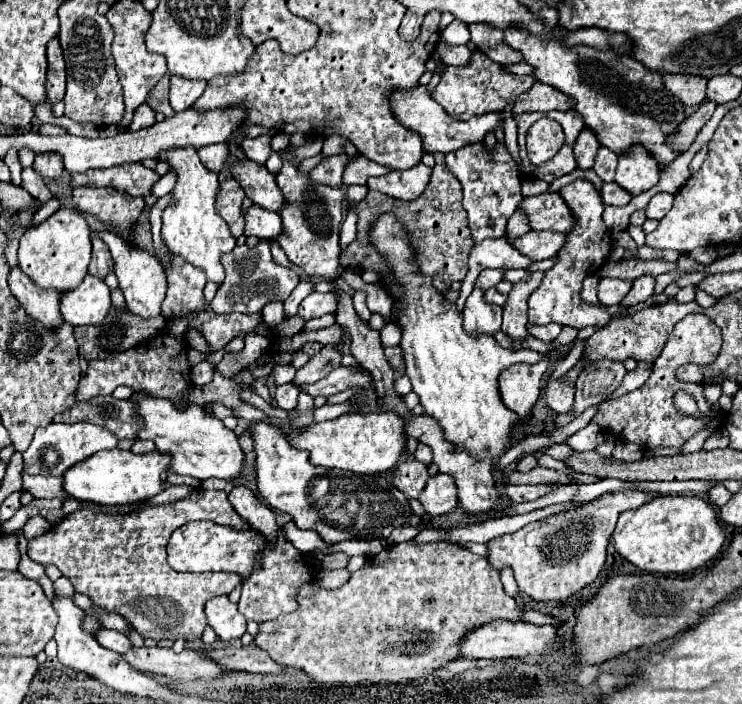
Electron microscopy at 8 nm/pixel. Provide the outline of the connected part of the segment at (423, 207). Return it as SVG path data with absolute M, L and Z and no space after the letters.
M439 152L433 154L436 166L432 168L432 180L428 184L428 188L422 192L420 198L412 200L412 202L400 202L388 196L382 196L380 192L368 192L368 196L356 206L358 212L358 236L356 240L342 252L340 256L340 266L362 272L366 268L378 268L382 266L380 256L376 254L376 250L372 250L372 246L364 240L368 240L368 230L370 224L374 222L374 218L378 218L384 212L394 212L396 218L408 228L410 232L410 240L412 246L416 250L416 262L422 270L422 274L432 276L432 284L436 290L444 292L450 288L450 284L454 280L462 280L468 272L468 252L474 244L472 236L470 236L470 228L468 228L468 220L466 220L466 212L462 208L462 188L460 182L456 180L456 176L452 176L452 172L446 168L445 155Z

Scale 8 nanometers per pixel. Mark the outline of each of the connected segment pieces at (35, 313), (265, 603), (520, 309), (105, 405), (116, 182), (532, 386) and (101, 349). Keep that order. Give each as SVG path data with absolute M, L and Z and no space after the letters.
M20 266L10 268L8 284L12 294L34 320L40 320L44 326L50 328L62 324L60 292L38 288L36 284L32 284L32 280L28 280L28 276L24 276L24 272L20 272Z
M278 532L278 542L276 548L266 546L264 554L262 554L262 564L256 568L256 572L242 584L242 598L238 602L238 610L248 618L248 620L256 620L266 622L266 620L274 620L282 614L290 614L296 610L296 594L298 588L302 584L312 582L312 570L310 566L306 566L304 554L298 552L290 542L284 540L284 536Z
M532 272L526 280L516 282L504 304L502 330L514 338L516 350L520 348L520 342L526 338L526 324L528 324L526 322L526 300L540 286L542 278L544 278L544 272Z
M112 396L94 398L92 402L78 402L70 410L56 414L52 422L90 422L110 430L116 438L136 438L142 422L134 416L134 404L128 400L114 400Z
M136 162L112 166L108 170L88 170L84 174L72 174L72 186L110 186L128 192L130 196L150 196L150 188L158 178L160 176L154 170Z
M548 360L538 364L514 364L500 372L498 390L502 402L520 418L528 416L540 396L540 380L548 368Z
M112 306L110 312L108 312L108 318L104 318L104 324L100 324L96 328L94 326L78 326L74 330L74 336L76 336L78 344L80 344L80 354L86 360L96 360L96 358L106 358L106 356L116 354L116 352L124 352L126 348L132 348L140 340L154 336L164 326L166 326L166 320L164 318L158 318L156 316L152 320L140 320L140 316L132 314L128 308L118 310L116 306Z

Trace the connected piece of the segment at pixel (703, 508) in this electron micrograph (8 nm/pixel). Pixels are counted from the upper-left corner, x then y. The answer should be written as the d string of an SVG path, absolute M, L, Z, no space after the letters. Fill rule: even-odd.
M660 496L650 504L620 514L612 534L616 552L640 570L652 574L688 574L712 562L722 544L724 530L714 508L698 496Z

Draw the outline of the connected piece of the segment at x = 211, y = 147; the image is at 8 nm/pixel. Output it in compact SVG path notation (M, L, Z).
M208 144L198 150L198 156L200 156L200 162L208 170L220 172L226 164L226 158L228 158L228 144Z

